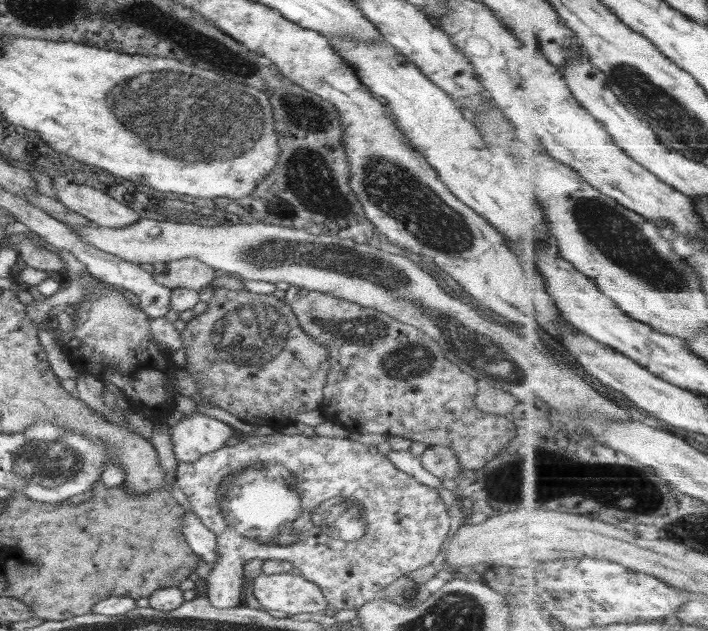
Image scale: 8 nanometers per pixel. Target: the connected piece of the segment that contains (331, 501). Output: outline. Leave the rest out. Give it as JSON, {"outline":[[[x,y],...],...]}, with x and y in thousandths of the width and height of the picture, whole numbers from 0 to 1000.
{"outline":[[[391,681],[387,689],[350,691],[347,697],[339,699],[335,705],[319,707],[302,716],[285,721],[274,732],[253,732],[249,748],[243,753],[247,758],[247,773],[254,773],[271,800],[274,815],[282,819],[282,826],[302,845],[305,853],[305,892],[291,916],[291,932],[297,959],[304,964],[332,964],[343,956],[345,946],[345,894],[356,886],[393,886],[407,889],[415,899],[424,902],[424,910],[438,922],[446,924],[453,932],[462,959],[469,959],[475,965],[503,967],[517,954],[528,951],[549,926],[561,916],[590,903],[597,897],[605,897],[621,878],[627,862],[633,859],[636,843],[637,815],[631,808],[630,799],[621,791],[619,778],[607,770],[602,770],[582,758],[578,751],[556,742],[556,735],[548,729],[547,723],[534,716],[532,707],[511,704],[493,694],[463,694],[463,691],[429,691],[424,688],[403,689]]]}

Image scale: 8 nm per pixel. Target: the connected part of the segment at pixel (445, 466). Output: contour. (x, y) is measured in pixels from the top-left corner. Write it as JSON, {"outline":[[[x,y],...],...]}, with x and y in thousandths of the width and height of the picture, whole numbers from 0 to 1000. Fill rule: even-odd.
{"outline":[[[607,707],[592,726],[599,745],[621,761],[643,761],[653,748],[653,734],[647,731],[641,713],[630,707]]]}

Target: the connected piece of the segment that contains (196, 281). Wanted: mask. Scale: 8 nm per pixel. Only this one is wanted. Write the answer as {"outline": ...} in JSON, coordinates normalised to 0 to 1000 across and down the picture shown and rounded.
{"outline":[[[256,410],[234,420],[237,428],[229,434],[216,431],[216,441],[223,450],[242,458],[266,456],[281,461],[291,456],[304,439],[304,428],[278,410]]]}

